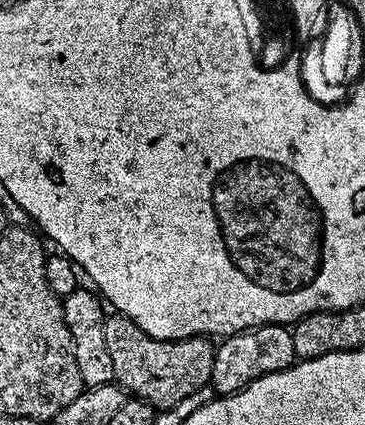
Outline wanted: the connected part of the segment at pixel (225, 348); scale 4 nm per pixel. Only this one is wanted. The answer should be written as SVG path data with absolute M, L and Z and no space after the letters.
M261 325L233 333L215 348L210 384L215 394L238 393L244 387L256 383L264 375L272 375L292 367L296 363L296 347L292 347L292 332L284 325Z

